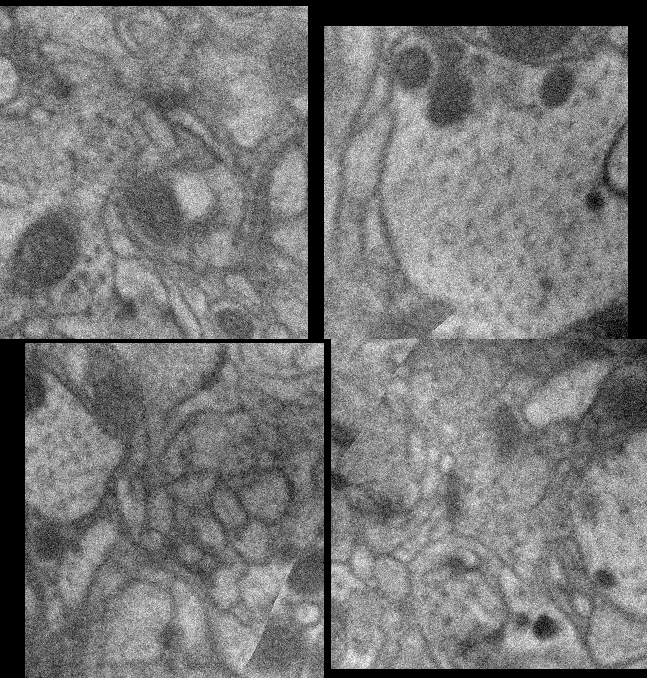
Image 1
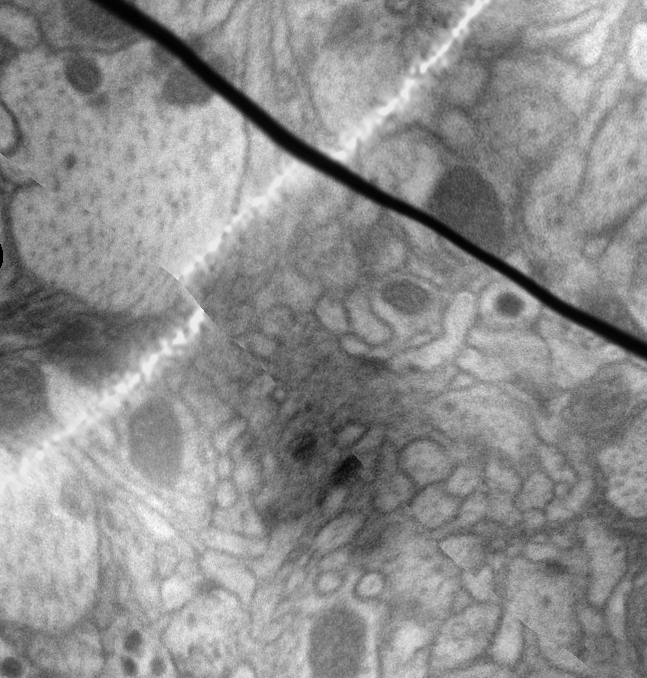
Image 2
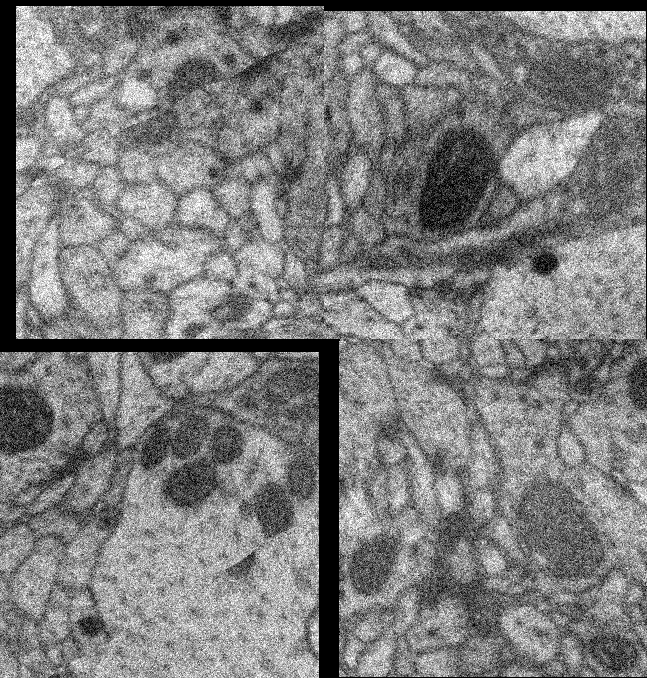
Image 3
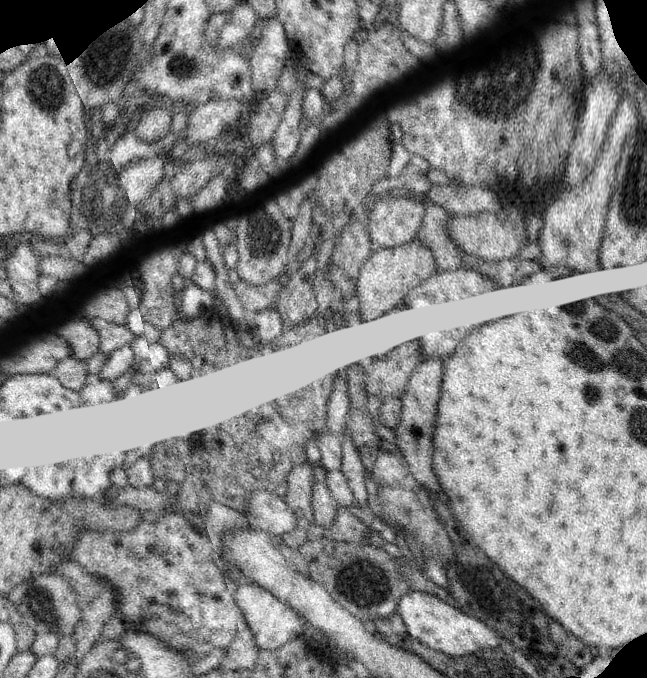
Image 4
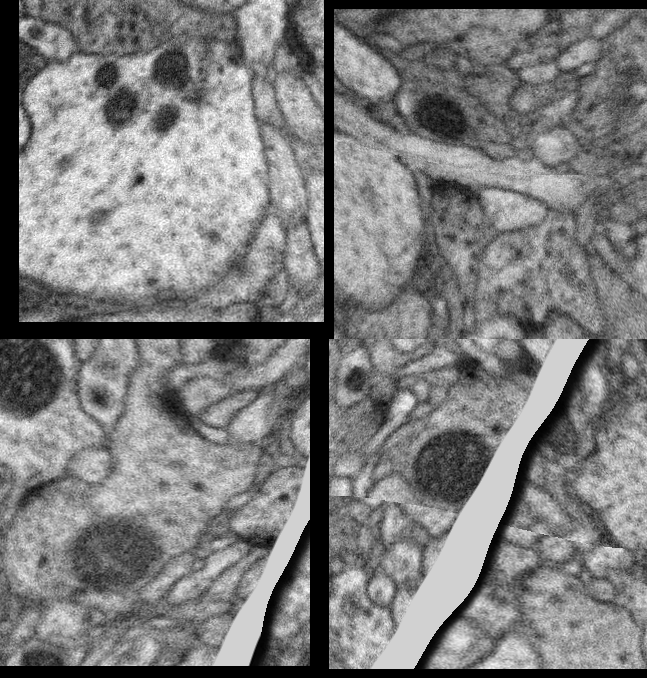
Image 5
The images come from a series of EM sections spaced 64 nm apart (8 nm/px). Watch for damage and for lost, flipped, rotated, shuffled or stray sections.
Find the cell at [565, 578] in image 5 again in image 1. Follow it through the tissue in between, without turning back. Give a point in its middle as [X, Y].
[140, 615]

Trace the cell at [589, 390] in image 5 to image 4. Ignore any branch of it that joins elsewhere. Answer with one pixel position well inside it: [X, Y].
[125, 148]

